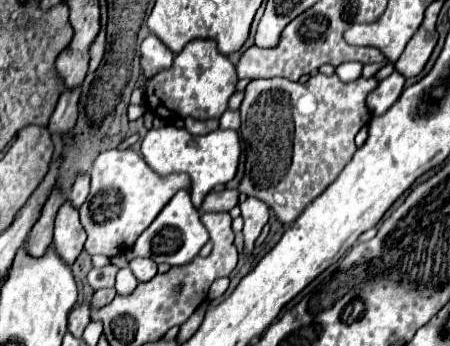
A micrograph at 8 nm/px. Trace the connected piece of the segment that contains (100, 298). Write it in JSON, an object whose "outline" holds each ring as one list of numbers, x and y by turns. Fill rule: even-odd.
{"outline":[[108,288,108,290,98,290,92,298,92,308,102,308,104,304,108,304,108,300,112,300,116,296,116,290,114,288]]}

